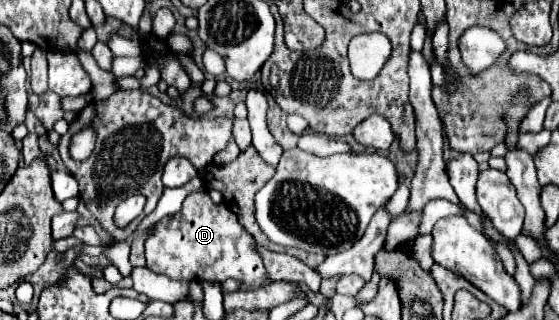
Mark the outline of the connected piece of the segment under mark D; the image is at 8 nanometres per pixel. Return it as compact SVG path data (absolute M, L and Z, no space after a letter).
M205 191L189 195L179 213L155 223L151 235L145 239L145 257L151 271L167 275L173 281L223 283L235 279L241 291L271 283L255 239L241 227L237 215L225 203L215 205Z

